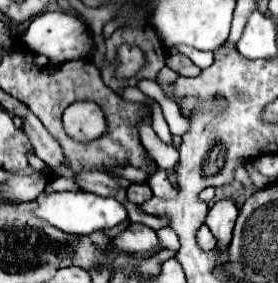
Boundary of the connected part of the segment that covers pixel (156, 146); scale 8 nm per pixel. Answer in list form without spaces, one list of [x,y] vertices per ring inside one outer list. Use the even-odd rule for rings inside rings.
[[[144,124],[138,128],[144,148],[150,152],[150,156],[156,160],[156,164],[164,170],[174,168],[178,164],[178,150],[172,144],[164,144],[152,130],[152,126]]]

